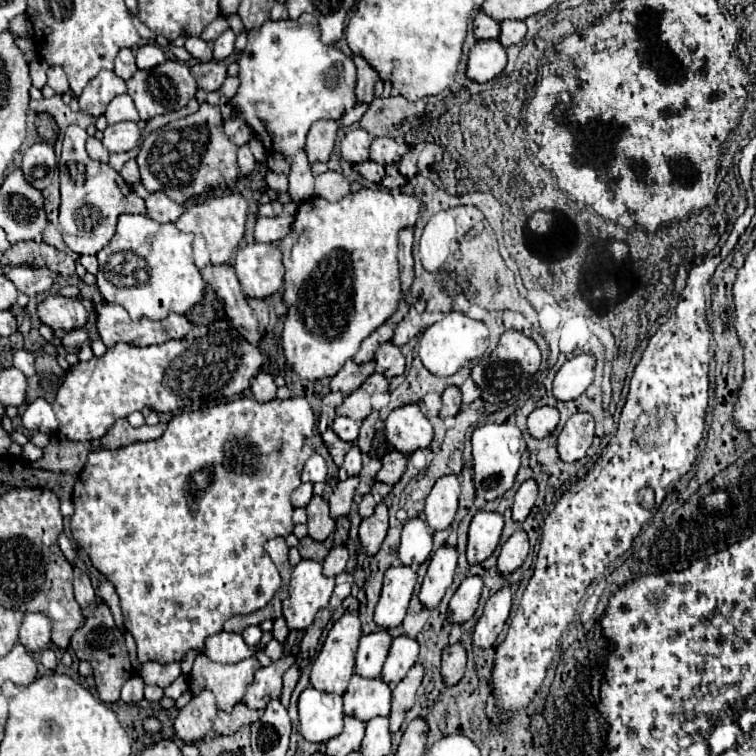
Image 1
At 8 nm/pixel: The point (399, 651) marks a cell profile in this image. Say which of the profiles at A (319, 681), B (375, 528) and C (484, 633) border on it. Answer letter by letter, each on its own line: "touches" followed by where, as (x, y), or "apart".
A: apart
B: apart
C: apart

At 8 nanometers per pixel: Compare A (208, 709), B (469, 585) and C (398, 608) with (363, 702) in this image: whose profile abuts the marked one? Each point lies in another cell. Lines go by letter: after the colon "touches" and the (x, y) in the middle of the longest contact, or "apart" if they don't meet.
A: apart
B: apart
C: apart

